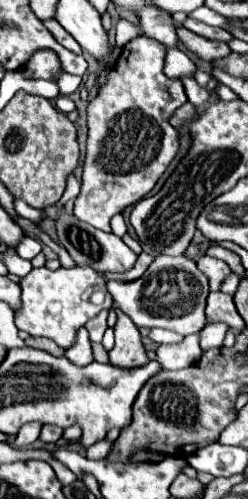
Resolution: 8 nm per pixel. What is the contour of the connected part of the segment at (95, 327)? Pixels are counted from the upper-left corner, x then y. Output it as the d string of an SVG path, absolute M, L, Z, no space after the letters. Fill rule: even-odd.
M100 311L94 319L90 319L90 321L86 323L90 341L96 341L96 343L102 341L102 335L104 335L104 331L106 331L106 319L108 319L108 311Z

